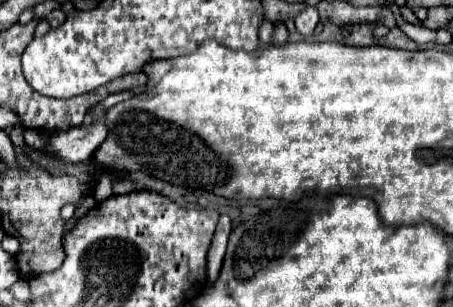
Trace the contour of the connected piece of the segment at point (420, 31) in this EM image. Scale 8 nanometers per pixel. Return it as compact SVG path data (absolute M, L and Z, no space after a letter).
M407 23L407 37L411 37L415 43L435 43L437 41L437 31L431 31L427 27L415 27L411 23Z

